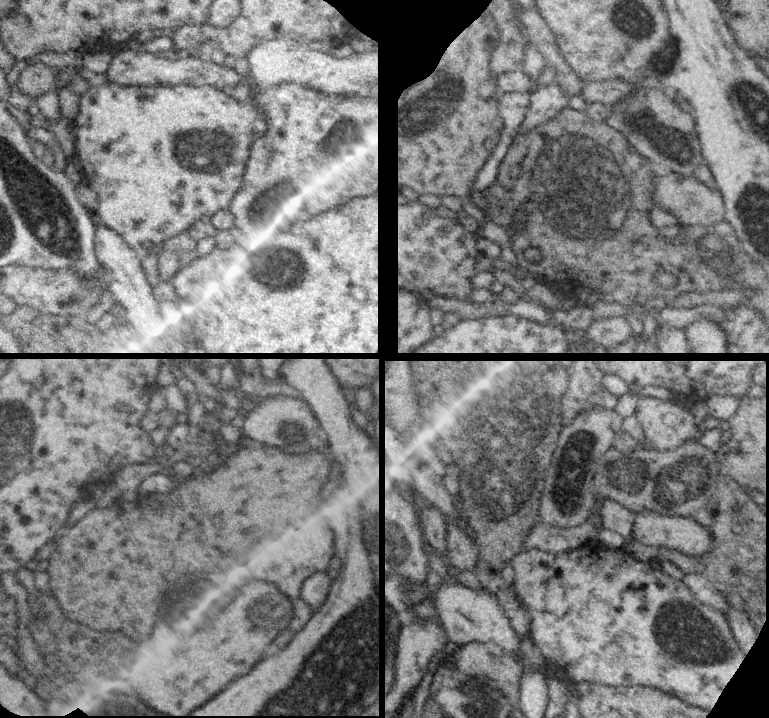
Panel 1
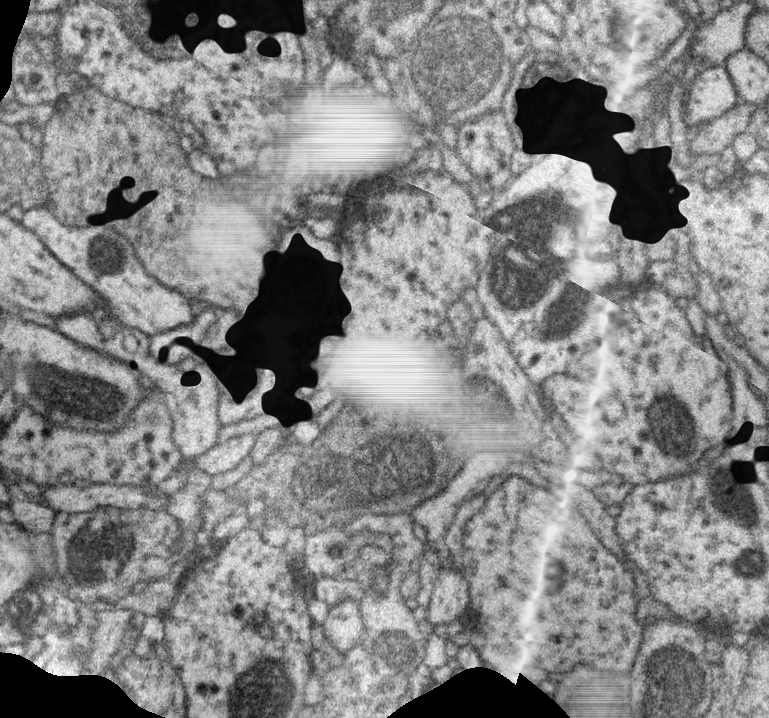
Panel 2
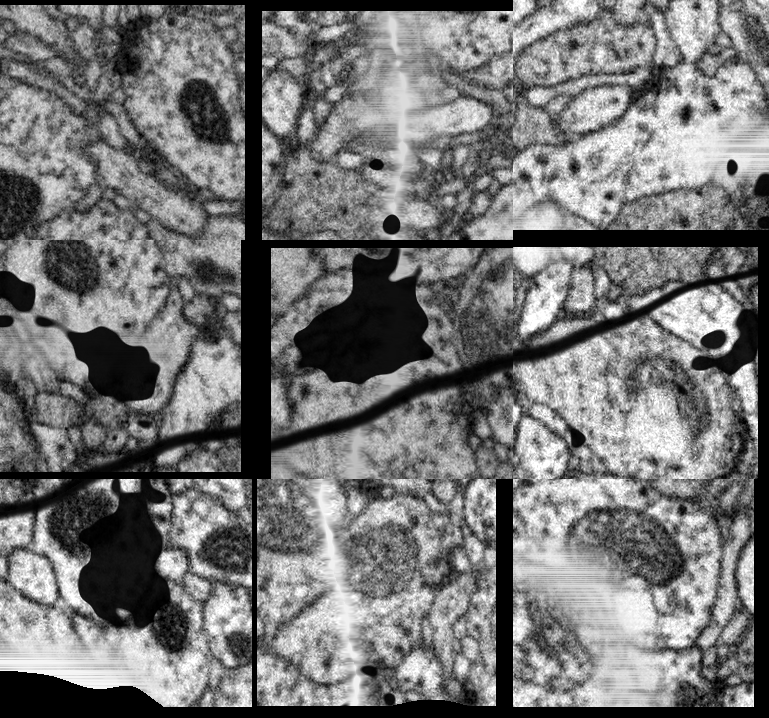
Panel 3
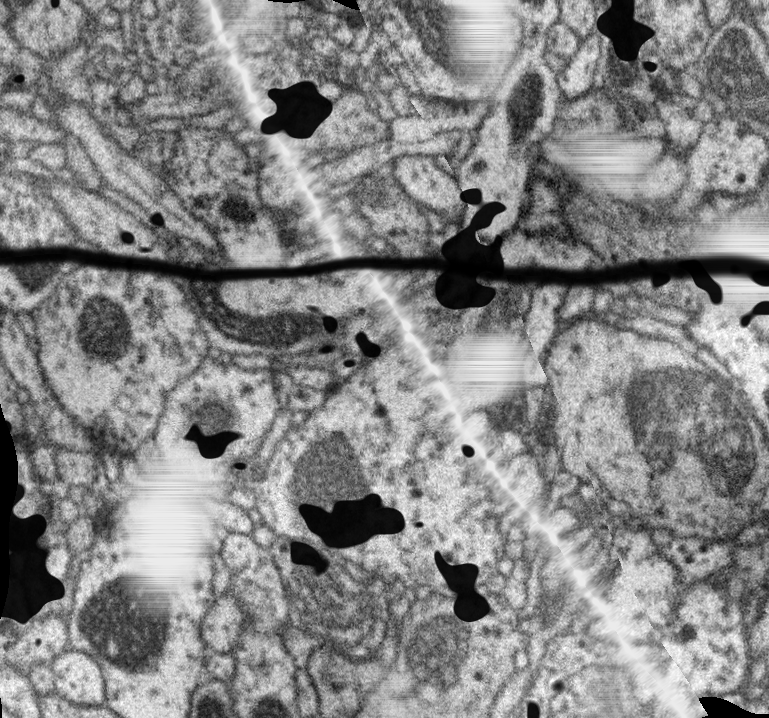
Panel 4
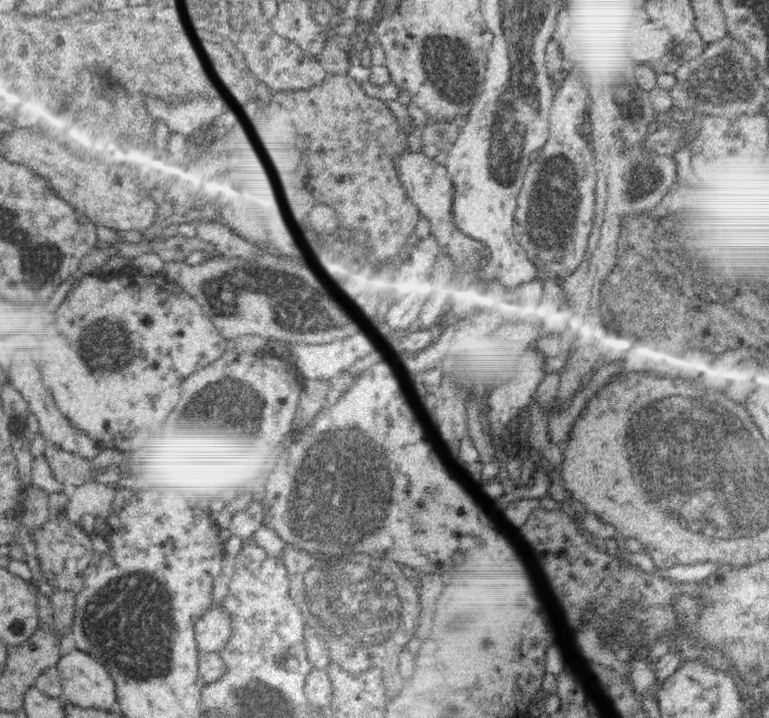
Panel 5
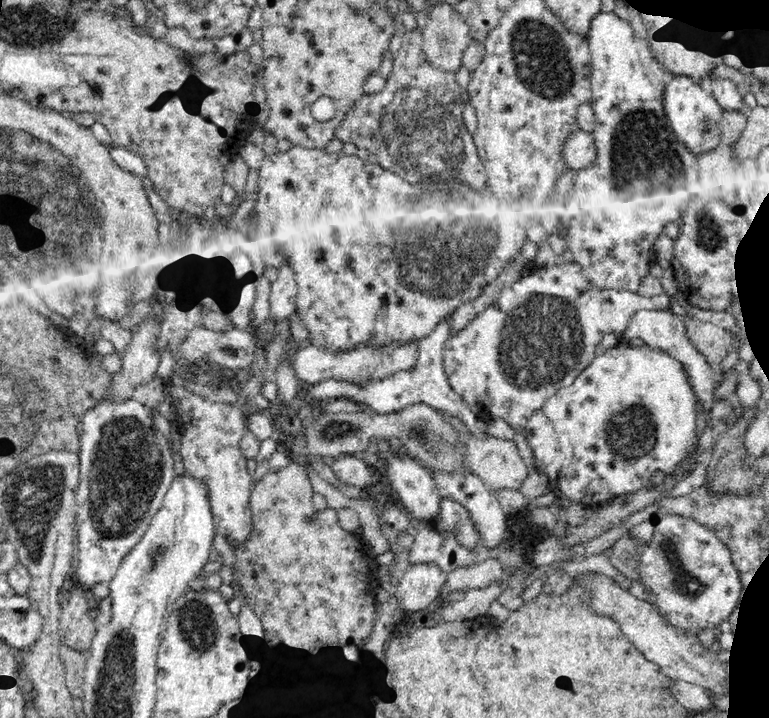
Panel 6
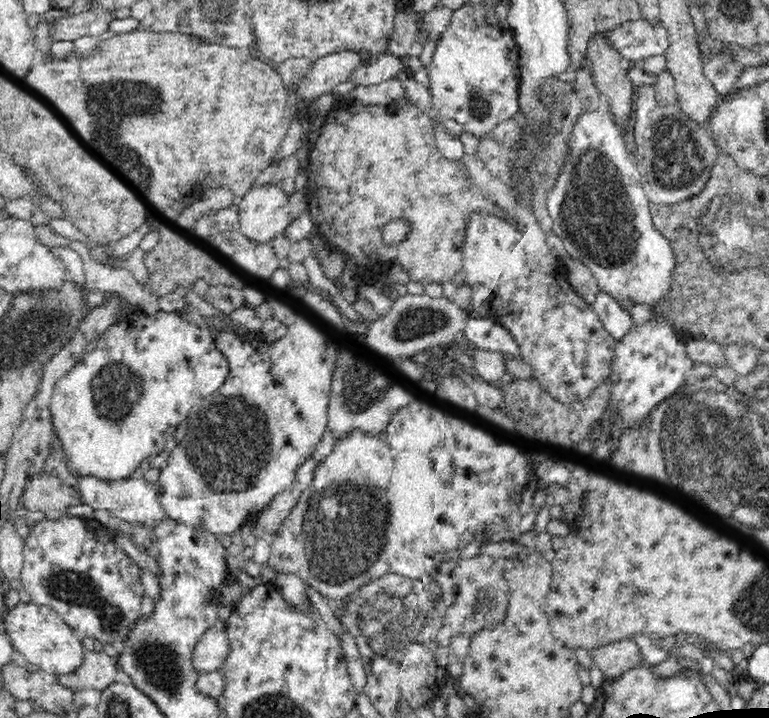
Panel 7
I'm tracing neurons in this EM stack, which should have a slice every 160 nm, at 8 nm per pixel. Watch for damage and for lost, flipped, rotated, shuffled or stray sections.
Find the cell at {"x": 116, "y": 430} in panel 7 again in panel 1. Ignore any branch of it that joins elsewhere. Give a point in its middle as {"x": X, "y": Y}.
{"x": 159, "y": 159}

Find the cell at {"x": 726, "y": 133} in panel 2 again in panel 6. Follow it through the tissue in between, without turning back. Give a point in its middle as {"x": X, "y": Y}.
{"x": 767, "y": 125}

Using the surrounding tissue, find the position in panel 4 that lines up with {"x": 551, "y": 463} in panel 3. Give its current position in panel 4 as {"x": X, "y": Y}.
{"x": 590, "y": 528}

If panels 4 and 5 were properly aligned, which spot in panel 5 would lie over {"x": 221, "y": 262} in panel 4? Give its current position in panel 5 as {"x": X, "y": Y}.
{"x": 235, "y": 226}

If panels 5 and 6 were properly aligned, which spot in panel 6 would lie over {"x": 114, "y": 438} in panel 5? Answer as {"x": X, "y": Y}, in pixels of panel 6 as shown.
{"x": 636, "y": 352}

